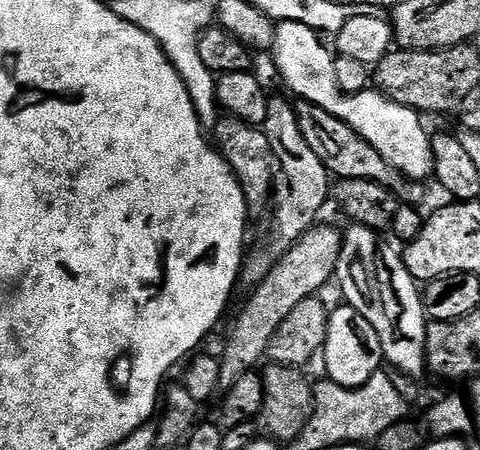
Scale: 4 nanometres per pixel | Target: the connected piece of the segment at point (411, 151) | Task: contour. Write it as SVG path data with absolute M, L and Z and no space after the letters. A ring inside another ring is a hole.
M282 20L276 24L276 33L274 34L274 42L272 43L272 50L270 53L270 59L276 63L276 68L280 71L280 76L284 79L284 84L289 88L290 91L293 92L291 95L293 97L299 98L300 100L309 100L315 108L322 109L323 112L329 112L331 116L337 116L342 122L346 122L351 126L351 128L359 134L362 138L366 138L366 142L370 142L370 146L372 147L379 156L385 160L392 168L393 172L407 178L410 180L415 180L417 182L424 182L433 175L432 170L432 141L430 139L430 132L427 132L424 129L424 124L422 121L421 113L414 111L412 108L407 108L406 106L402 106L398 102L394 102L389 98L389 96L384 95L383 92L379 90L365 90L363 92L353 92L351 94L347 92L341 92L340 87L338 86L338 78L334 74L334 66L336 65L336 61L334 59L333 53L330 51L328 53L328 48L323 44L321 37L315 32L310 26L302 26L302 22L290 22L289 20Z

